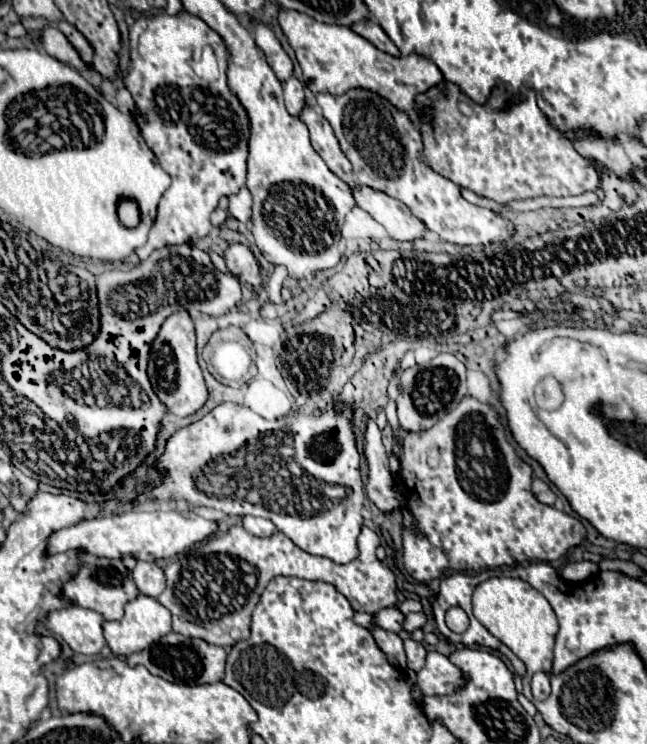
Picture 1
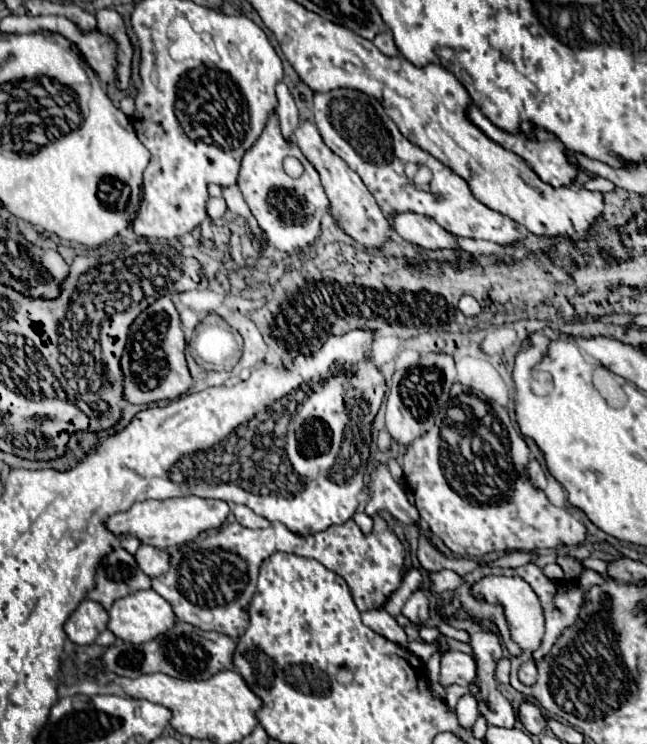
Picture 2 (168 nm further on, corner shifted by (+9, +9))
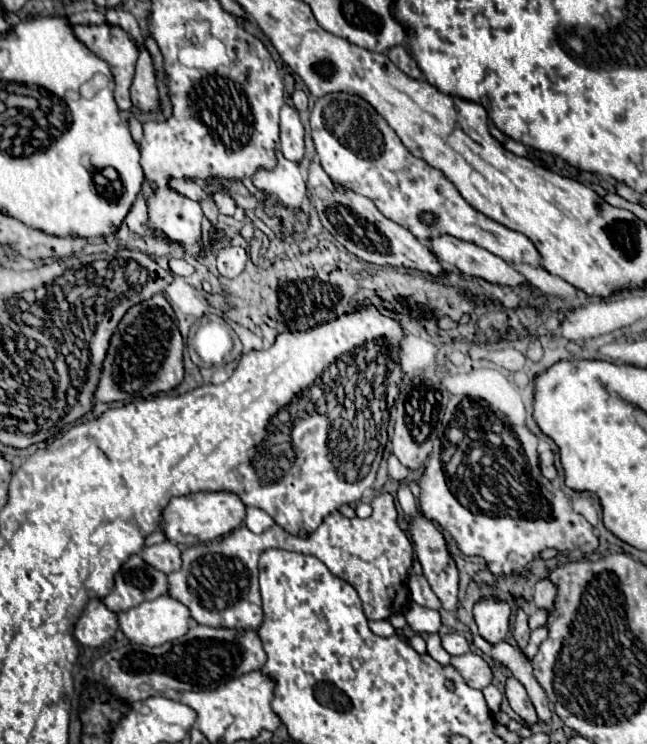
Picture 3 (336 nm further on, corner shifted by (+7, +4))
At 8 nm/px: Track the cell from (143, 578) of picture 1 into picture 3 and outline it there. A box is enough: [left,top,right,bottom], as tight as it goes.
[141,540,181,574]

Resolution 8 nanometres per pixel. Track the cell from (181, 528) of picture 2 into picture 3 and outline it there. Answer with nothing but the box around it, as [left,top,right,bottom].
[159,492,245,546]

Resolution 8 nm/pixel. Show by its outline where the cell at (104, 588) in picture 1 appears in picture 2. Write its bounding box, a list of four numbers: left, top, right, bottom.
[87,547,151,609]

